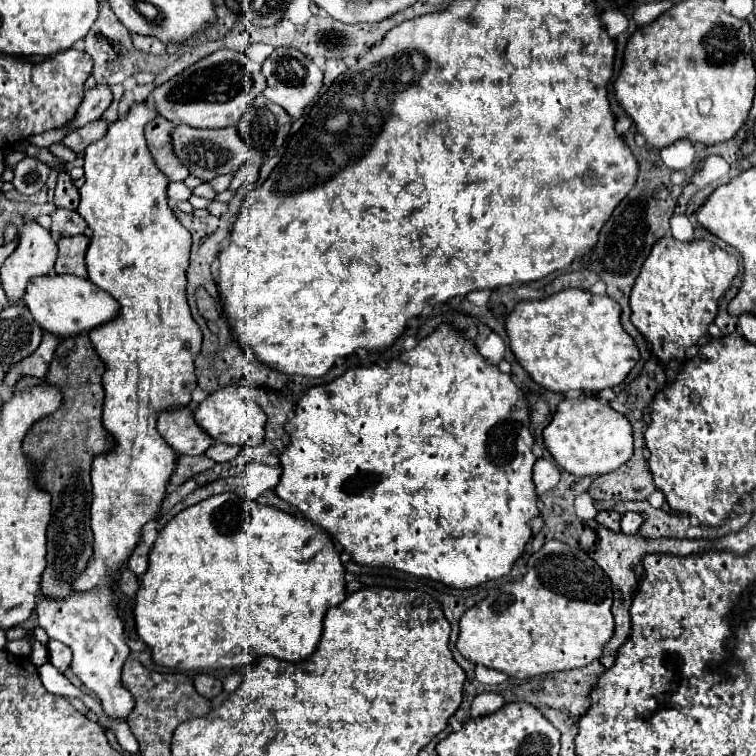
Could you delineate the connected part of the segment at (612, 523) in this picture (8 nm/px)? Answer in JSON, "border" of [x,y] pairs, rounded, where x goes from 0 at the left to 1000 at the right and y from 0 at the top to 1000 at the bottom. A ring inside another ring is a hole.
{"border":[[[791,676],[791,681],[788,681],[788,692],[802,694],[810,702],[820,702],[820,687],[823,687],[823,681],[815,676]]]}

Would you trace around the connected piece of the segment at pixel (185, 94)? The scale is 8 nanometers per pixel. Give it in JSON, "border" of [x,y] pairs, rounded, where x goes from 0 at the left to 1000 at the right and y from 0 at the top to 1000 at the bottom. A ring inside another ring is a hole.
{"border":[[[291,65],[280,73],[251,86],[241,97],[230,99],[225,107],[209,112],[201,123],[206,144],[214,155],[228,163],[246,163],[251,168],[304,168],[315,165],[325,139],[347,123],[352,104],[344,97],[344,86],[328,78],[323,70]]]}

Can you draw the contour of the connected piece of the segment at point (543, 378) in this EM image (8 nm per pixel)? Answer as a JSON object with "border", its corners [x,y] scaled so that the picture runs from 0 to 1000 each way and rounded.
{"border":[[[746,382],[722,396],[683,401],[680,411],[669,419],[667,433],[683,478],[706,501],[706,507],[733,520],[749,520],[754,515],[788,520],[820,509],[847,472],[841,454],[820,430],[820,414],[820,403],[802,390],[786,390],[770,382]]]}

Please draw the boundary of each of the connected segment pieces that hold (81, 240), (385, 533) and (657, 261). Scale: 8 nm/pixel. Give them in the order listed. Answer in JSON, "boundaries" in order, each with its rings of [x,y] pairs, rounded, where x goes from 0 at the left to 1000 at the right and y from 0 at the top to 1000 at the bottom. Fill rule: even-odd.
{"boundaries":[[[[98,311],[98,313],[82,313],[77,319],[77,343],[74,343],[74,361],[93,361],[114,369],[114,311]]],[[[582,430],[571,443],[558,448],[548,462],[534,464],[513,485],[471,485],[429,512],[413,512],[394,530],[389,554],[378,560],[378,573],[384,575],[384,589],[370,602],[373,631],[362,647],[365,655],[397,673],[405,687],[434,702],[474,747],[516,750],[550,763],[590,771],[593,776],[622,779],[675,758],[677,747],[701,716],[704,700],[698,689],[714,681],[709,668],[712,657],[704,639],[704,618],[709,612],[709,602],[704,599],[706,578],[701,573],[701,541],[696,536],[696,525],[680,509],[675,493],[664,493],[656,483],[643,480],[630,456],[619,454],[595,430]]],[[[876,313],[865,321],[857,343],[847,356],[847,364],[841,366],[833,390],[833,406],[839,433],[860,451],[865,470],[870,470],[876,480],[884,480],[889,472],[905,478],[905,462],[921,456],[926,446],[937,440],[937,430],[944,425],[950,411],[950,396],[960,388],[974,361],[976,361],[976,343],[968,335],[952,329],[942,319],[934,316],[897,319],[892,313]]]]}

